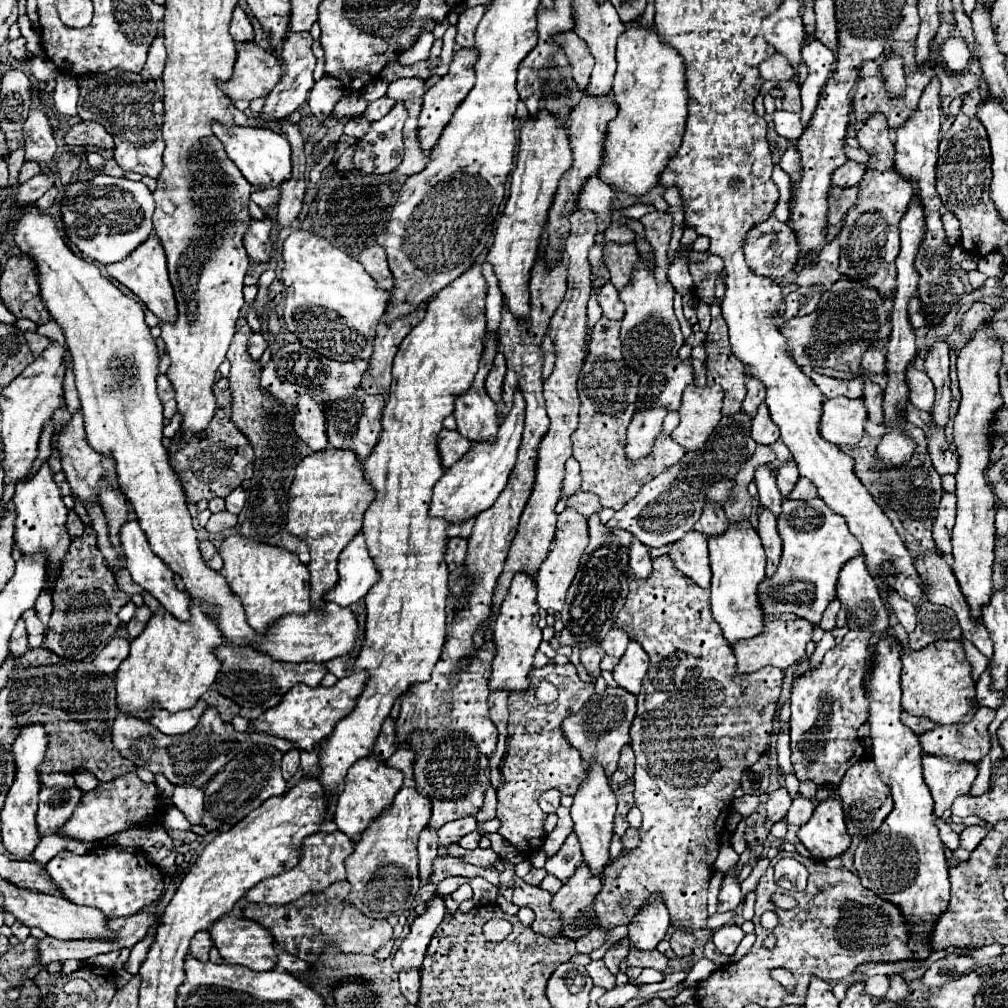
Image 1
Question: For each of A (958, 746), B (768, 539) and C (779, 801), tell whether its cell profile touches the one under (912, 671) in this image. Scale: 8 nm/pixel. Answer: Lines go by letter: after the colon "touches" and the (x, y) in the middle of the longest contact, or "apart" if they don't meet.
A: touches (947, 724)
B: apart
C: apart

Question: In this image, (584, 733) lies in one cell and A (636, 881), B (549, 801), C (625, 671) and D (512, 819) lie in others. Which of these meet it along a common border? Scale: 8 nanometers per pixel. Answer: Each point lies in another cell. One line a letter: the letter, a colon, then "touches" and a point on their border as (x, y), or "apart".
A: touches (633, 719)
B: apart
C: touches (627, 690)
D: touches (565, 733)

